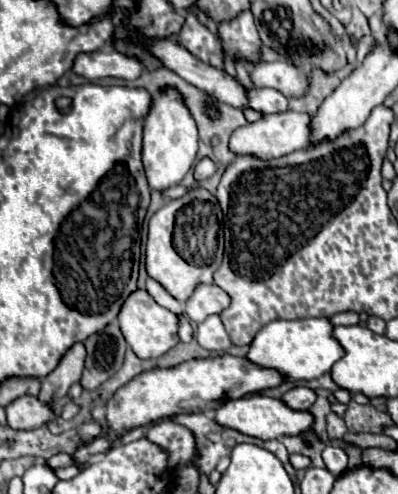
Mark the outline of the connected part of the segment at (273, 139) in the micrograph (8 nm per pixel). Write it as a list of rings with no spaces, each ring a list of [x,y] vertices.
[[[288,110],[288,112],[280,112],[280,114],[270,114],[258,122],[238,128],[230,138],[230,150],[236,154],[254,154],[262,160],[280,158],[294,150],[304,150],[310,146],[310,124],[312,124],[312,116],[304,114],[304,112]]]

